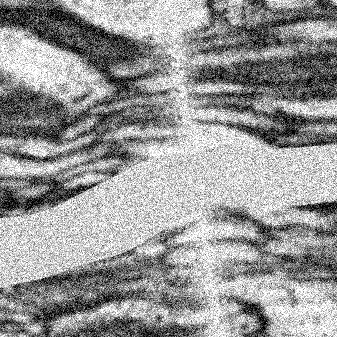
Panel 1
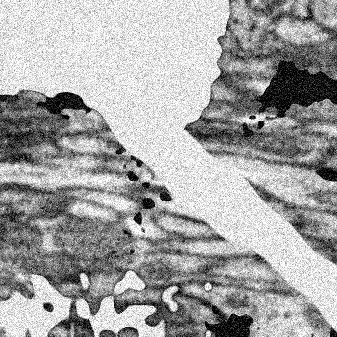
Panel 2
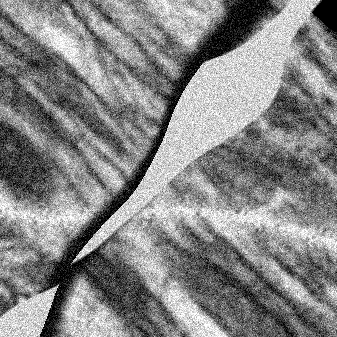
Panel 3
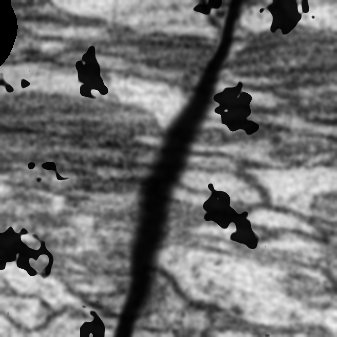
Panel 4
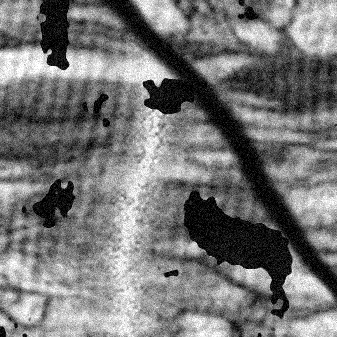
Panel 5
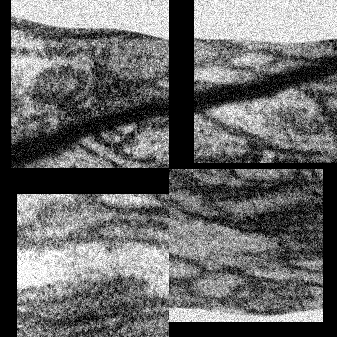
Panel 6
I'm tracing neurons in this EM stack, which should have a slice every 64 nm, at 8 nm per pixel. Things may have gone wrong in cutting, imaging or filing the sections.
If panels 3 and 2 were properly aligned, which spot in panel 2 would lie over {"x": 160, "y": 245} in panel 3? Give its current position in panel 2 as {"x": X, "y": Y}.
{"x": 100, "y": 127}

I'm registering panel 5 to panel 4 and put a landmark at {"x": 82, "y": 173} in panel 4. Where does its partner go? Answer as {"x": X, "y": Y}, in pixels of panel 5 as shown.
{"x": 75, "y": 160}

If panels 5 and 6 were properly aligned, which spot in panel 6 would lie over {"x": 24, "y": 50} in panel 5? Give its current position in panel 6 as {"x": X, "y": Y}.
{"x": 24, "y": 249}

